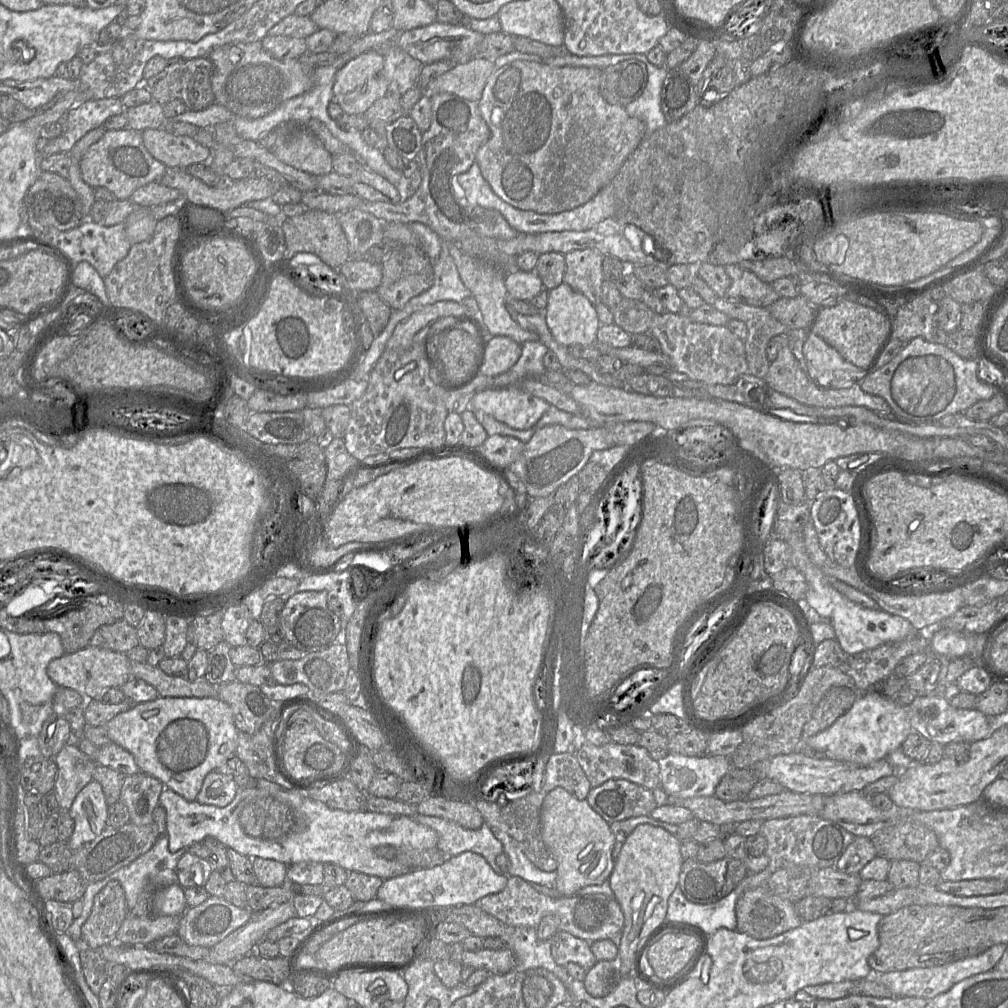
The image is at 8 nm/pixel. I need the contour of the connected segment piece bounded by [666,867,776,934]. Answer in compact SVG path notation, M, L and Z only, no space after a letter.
M767 867L764 872L748 874L727 896L711 904L697 904L689 901L677 887L668 900L666 919L672 922L697 924L713 934L721 928L736 930L736 904L742 894L757 887L765 886L770 875L776 871Z

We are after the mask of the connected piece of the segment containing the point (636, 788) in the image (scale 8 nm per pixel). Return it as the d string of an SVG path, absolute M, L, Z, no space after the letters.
M609 779L593 787L586 800L608 823L648 816L658 806L650 789L624 779Z

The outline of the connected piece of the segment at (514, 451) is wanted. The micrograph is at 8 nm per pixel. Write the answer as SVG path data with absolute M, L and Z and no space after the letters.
M490 435L478 448L493 463L508 467L520 457L524 447L525 443L514 437Z

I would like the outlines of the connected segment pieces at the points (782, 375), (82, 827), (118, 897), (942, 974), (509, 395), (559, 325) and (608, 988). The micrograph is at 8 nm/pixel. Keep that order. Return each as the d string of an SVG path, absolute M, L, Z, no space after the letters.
M789 345L782 347L776 359L770 363L765 383L779 393L795 401L815 407L833 408L841 406L862 406L880 413L891 413L888 403L881 397L865 393L859 384L848 388L819 388L814 381L802 370Z
M92 780L88 783L75 797L69 813L74 819L74 831L67 842L67 845L72 851L77 851L84 844L94 840L107 827L108 804L100 783Z
M117 881L107 883L94 897L91 913L81 928L82 940L92 949L115 942L115 936L128 916L125 893Z
M996 944L983 953L930 968L913 968L877 974L877 981L886 986L894 997L916 997L930 1000L950 990L955 984L971 976L991 971L1001 959L1005 944Z
M495 387L477 393L470 402L474 412L483 412L517 430L533 428L550 404L517 387Z
M562 283L548 291L548 303L544 310L547 326L556 342L565 347L572 345L597 345L597 332L601 326L594 304L583 294Z
M597 961L597 963L587 971L584 985L587 992L596 997L604 997L610 993L621 981L622 973L619 971L619 962Z

